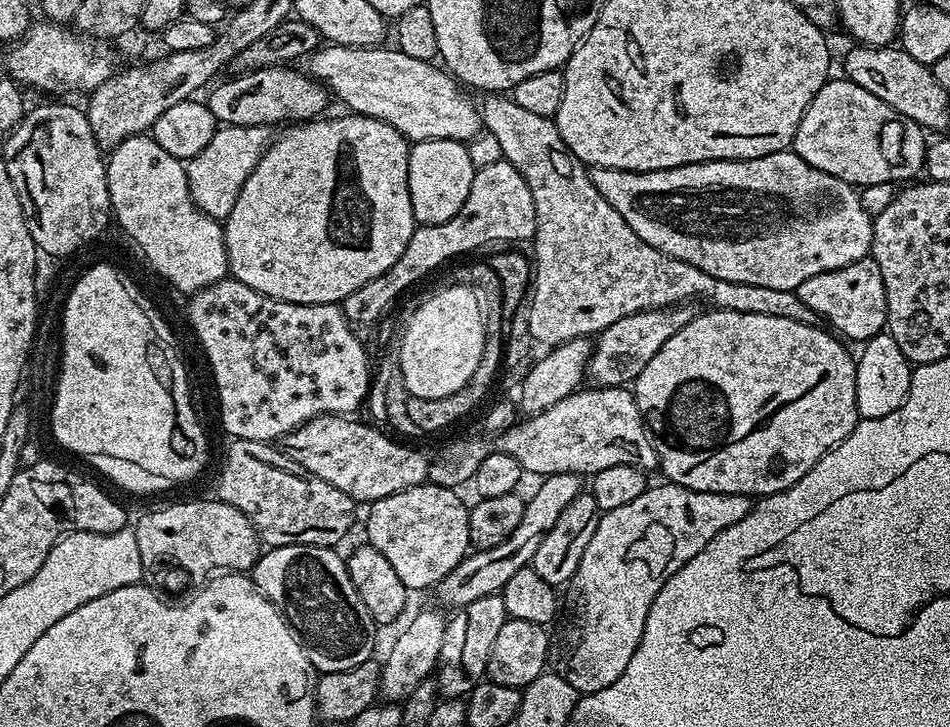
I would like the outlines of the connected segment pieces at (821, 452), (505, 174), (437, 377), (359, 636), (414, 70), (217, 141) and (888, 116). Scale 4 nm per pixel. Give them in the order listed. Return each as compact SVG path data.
M704 310L704 313L693 315L692 320L650 362L646 362L646 370L638 374L634 382L636 405L642 414L648 435L656 451L656 463L659 471L664 471L671 483L698 490L699 492L717 492L738 494L749 498L773 496L798 482L802 474L806 474L821 460L831 448L838 446L854 430L856 421L861 419L856 409L854 398L854 382L856 381L856 361L853 353L843 348L845 345L831 331L815 324L794 322L794 318L774 318L770 314L738 314L734 310Z
M506 159L494 162L491 166L482 166L476 169L470 194L466 194L462 210L458 210L450 222L417 226L410 242L406 242L406 250L402 250L402 258L398 258L398 262L394 262L386 274L366 282L366 286L358 286L354 294L344 299L342 307L346 322L356 336L368 338L375 330L376 323L383 318L384 311L407 288L426 279L447 260L452 260L463 252L472 252L475 248L484 248L487 244L496 244L499 240L531 241L535 234L534 198L530 198L530 186L526 186L526 178L522 178L522 174L518 174L515 166Z
M452 282L449 288L440 288L428 296L412 312L408 325L402 328L401 370L409 396L418 398L446 398L454 390L462 390L470 382L470 374L478 370L478 362L484 349L484 306L477 289L471 284Z
M278 546L261 551L256 564L250 569L253 582L265 598L284 616L284 621L298 638L298 642L306 650L306 658L310 658L317 673L337 672L358 667L362 662L373 659L376 648L376 632L378 626L372 621L370 610L366 610L362 598L358 598L358 590L354 590L354 582L350 582L348 566L343 555L336 553L335 547L322 546Z
M321 46L307 57L306 71L319 80L335 99L337 96L348 107L345 109L349 113L386 122L409 142L467 142L480 133L482 121L477 101L472 101L467 96L469 93L443 67L412 58L396 46L384 47Z
M227 126L217 127L214 138L192 160L187 161L188 185L190 186L190 198L210 218L218 221L225 221L234 210L234 202L238 202L238 194L250 178L254 166L263 158L264 152L274 139L274 132L271 127L262 126Z
M843 78L829 79L827 84L814 94L806 114L802 114L802 122L798 122L794 151L810 166L822 170L826 174L834 174L834 178L842 178L842 182L853 186L869 184L892 184L896 180L908 182L925 171L926 168L925 129L906 118L898 110L894 110L882 98L874 98L870 90L862 90L862 86L854 86L854 82Z

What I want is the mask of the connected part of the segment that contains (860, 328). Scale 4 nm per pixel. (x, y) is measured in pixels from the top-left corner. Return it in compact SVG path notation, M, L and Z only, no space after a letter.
M871 255L863 256L858 262L850 262L850 266L842 266L838 270L830 270L826 274L814 274L814 278L806 278L806 282L802 282L802 286L798 286L795 293L806 306L810 306L810 310L814 310L814 314L820 316L821 321L837 337L843 338L845 341L867 342L879 332L885 331L888 323L886 286L882 282L882 270L878 270L878 262L874 262Z

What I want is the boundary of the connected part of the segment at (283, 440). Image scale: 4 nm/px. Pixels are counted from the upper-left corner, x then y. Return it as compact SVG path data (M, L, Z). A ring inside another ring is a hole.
M317 416L310 424L303 428L281 436L278 441L280 451L285 452L292 460L297 460L310 474L322 478L322 482L330 482L342 494L346 494L357 502L371 502L378 498L386 498L395 492L406 490L410 486L418 486L428 480L429 457L424 457L416 448L407 448L399 439L387 436L368 424L359 424L348 416Z

